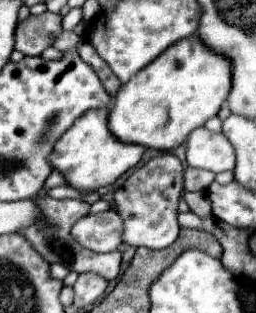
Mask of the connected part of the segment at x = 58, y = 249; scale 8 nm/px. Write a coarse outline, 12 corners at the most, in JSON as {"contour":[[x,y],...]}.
{"contour":[[43,198],[43,222],[21,234],[49,262],[117,278],[121,254],[69,236],[87,202]]}

